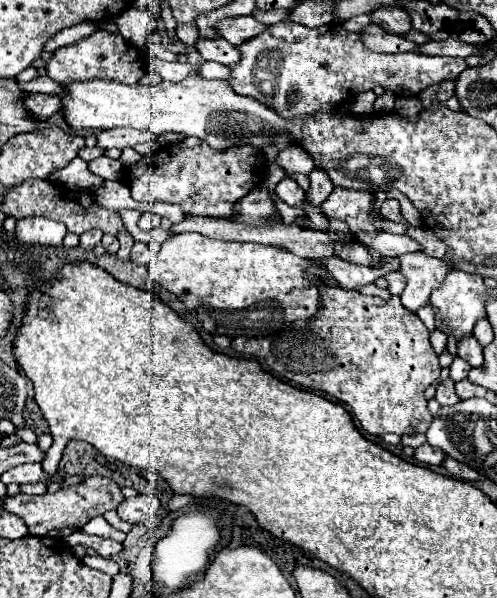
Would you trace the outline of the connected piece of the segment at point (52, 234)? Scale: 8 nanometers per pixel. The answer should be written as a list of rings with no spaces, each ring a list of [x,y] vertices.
[[[26,216],[24,220],[16,220],[16,236],[26,244],[42,244],[42,246],[62,246],[62,238],[66,236],[64,224],[40,216]]]

